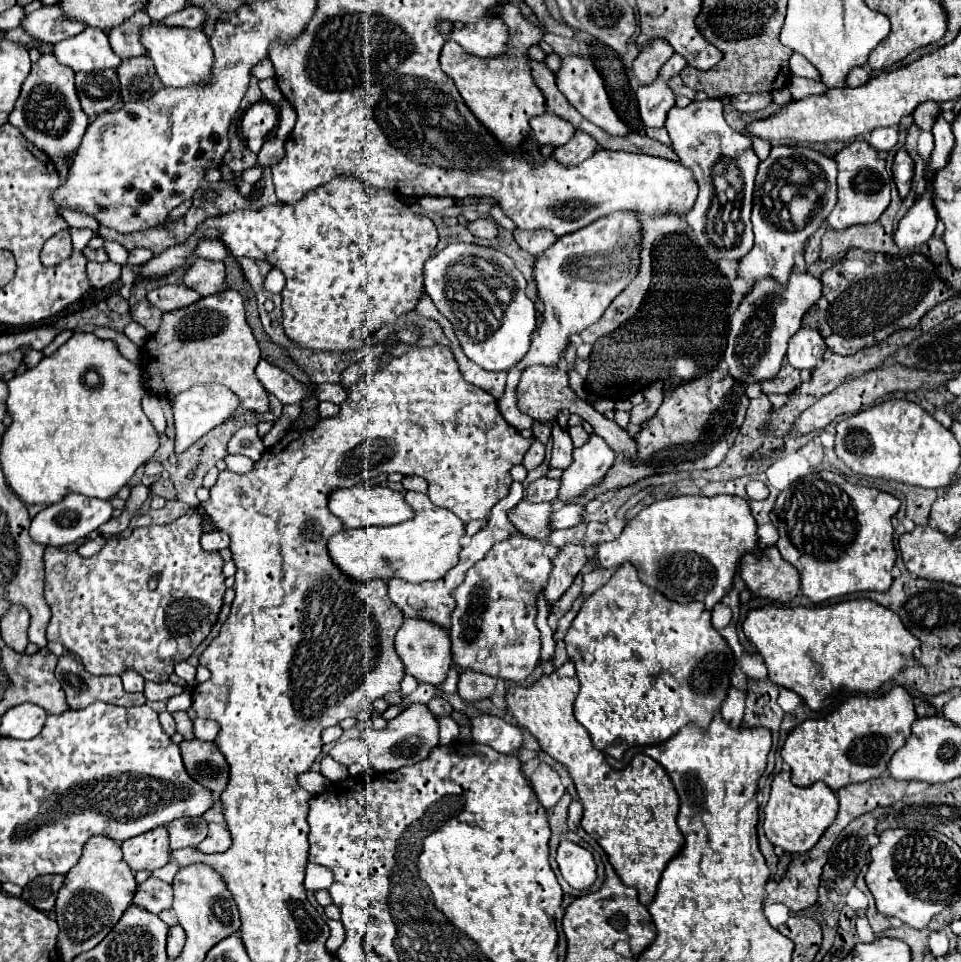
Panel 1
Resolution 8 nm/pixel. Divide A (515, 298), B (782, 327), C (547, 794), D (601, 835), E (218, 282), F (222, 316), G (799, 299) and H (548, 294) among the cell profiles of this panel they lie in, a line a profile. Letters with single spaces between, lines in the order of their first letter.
A
B G
C
D
E
F
H

